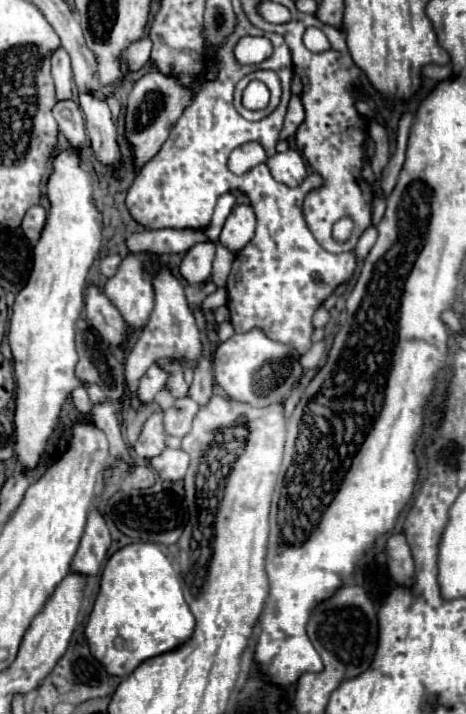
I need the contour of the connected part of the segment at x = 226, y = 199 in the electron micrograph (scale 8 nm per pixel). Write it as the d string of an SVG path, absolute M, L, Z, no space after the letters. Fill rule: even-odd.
M231 190L231 192L227 192L227 194L223 194L223 196L219 198L217 208L215 208L215 214L213 214L213 220L211 220L209 228L205 230L211 240L217 240L217 238L219 238L219 232L221 232L221 228L223 228L223 222L225 222L225 218L229 216L229 212L231 212L233 206L235 206L235 198L237 198L237 192L235 192L235 190Z

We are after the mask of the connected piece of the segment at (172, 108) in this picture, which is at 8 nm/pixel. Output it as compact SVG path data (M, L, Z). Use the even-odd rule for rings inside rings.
M151 70L133 86L133 92L129 94L125 122L127 122L127 140L135 148L137 168L147 164L147 160L151 160L155 152L159 152L171 128L191 102L193 102L193 88L183 86L177 74L161 74L159 70Z

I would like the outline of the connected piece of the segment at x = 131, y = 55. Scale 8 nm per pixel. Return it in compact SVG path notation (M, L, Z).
M143 38L135 44L131 44L131 48L127 48L127 52L123 54L123 60L125 60L127 68L129 70L143 68L151 58L151 46L153 46L153 42L149 38Z

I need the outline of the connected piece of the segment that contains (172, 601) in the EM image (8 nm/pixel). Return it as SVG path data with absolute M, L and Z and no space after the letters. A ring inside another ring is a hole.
M135 542L119 548L105 564L101 576L101 590L93 604L89 624L85 626L85 636L91 654L105 666L113 676L129 676L143 660L169 652L175 644L189 640L195 626L195 618L183 598L179 574L173 570L169 558L153 542Z

